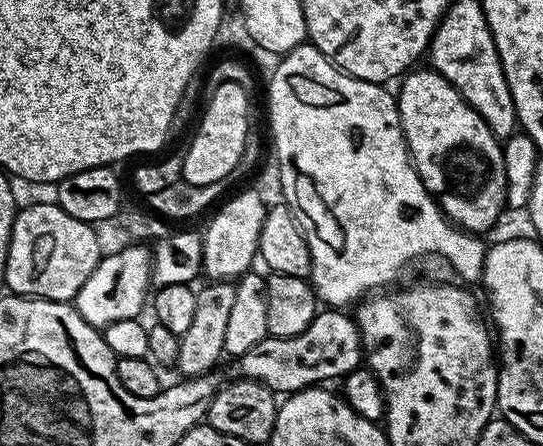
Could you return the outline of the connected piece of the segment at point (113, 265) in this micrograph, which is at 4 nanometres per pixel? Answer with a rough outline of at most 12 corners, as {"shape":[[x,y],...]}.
{"shape":[[130,242],[103,255],[72,301],[101,330],[139,319],[152,252]]}

